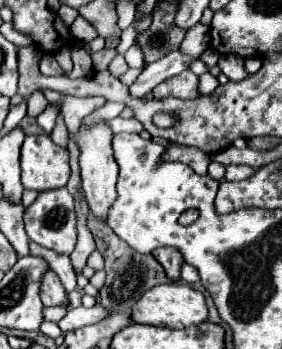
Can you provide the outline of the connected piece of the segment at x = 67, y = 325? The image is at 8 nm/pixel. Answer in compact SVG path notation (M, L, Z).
M94 305L92 309L78 307L78 309L70 309L66 313L66 317L58 323L58 327L62 329L62 333L68 333L68 331L76 331L76 329L86 327L86 325L100 323L104 317L106 317L106 311L100 309L98 305Z

